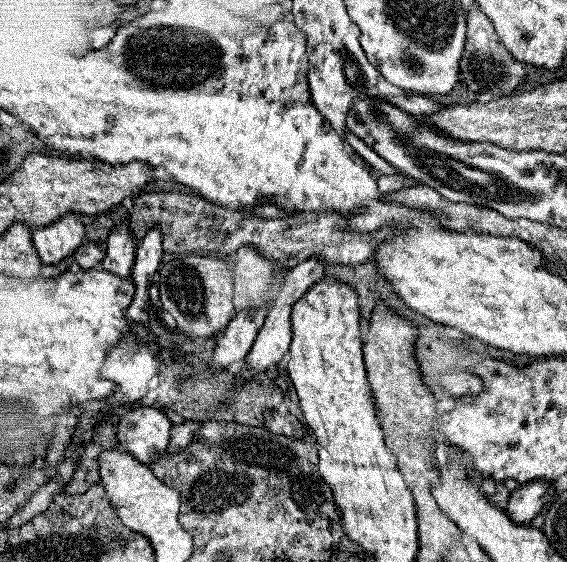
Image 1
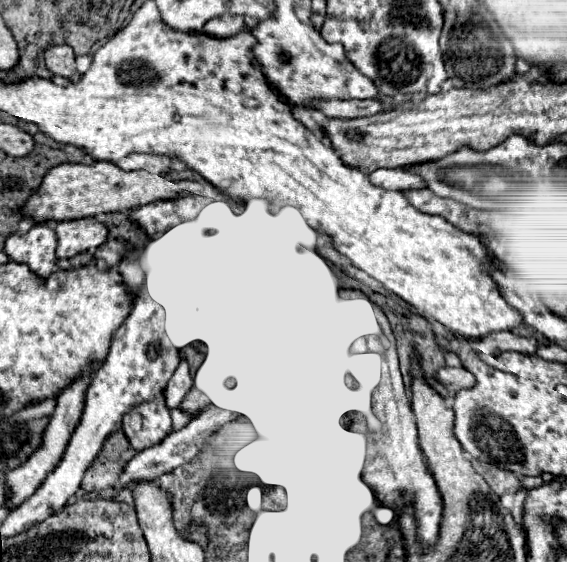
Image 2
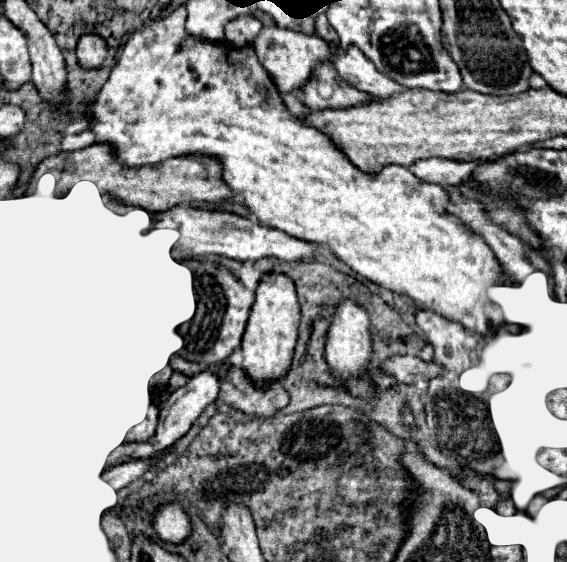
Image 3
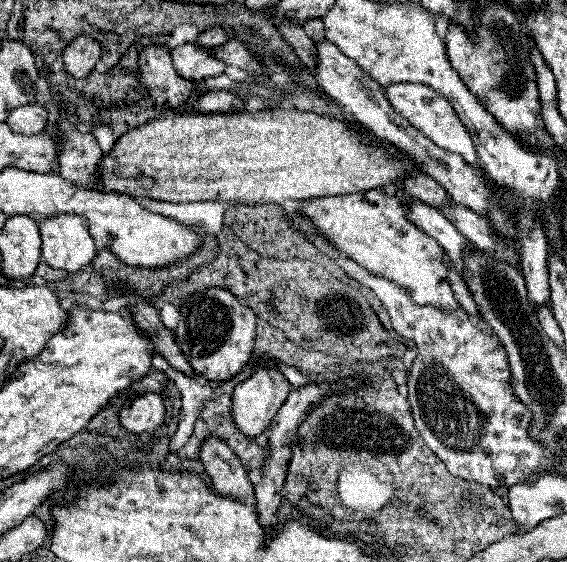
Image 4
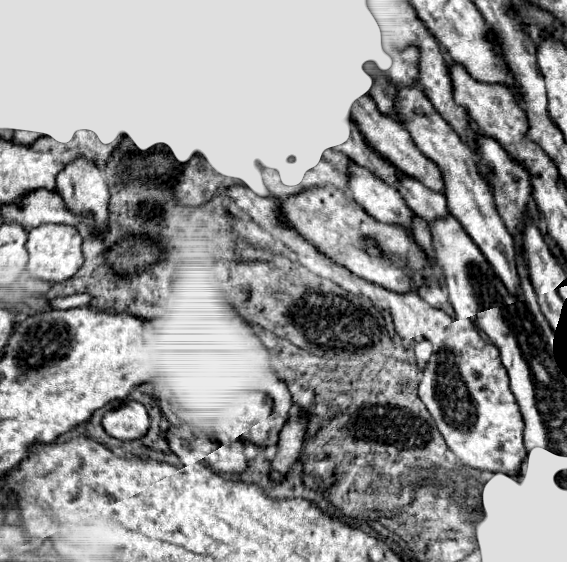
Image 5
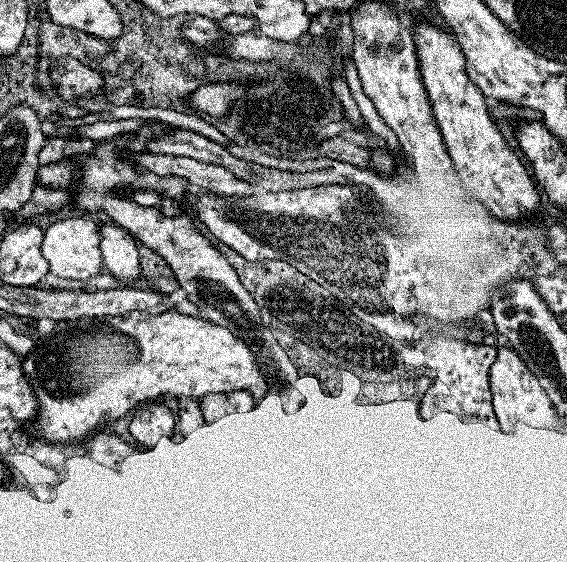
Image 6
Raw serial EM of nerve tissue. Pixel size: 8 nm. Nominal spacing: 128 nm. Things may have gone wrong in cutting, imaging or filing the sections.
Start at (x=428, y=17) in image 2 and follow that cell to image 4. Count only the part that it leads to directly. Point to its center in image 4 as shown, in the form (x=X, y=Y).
(x=395, y=43)

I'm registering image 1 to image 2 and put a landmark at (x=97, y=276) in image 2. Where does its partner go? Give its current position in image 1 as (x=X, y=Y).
(x=82, y=285)

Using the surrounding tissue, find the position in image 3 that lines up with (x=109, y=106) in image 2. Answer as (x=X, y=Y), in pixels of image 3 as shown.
(x=132, y=103)

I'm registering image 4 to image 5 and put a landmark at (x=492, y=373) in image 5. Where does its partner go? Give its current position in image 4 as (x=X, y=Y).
(x=483, y=373)

